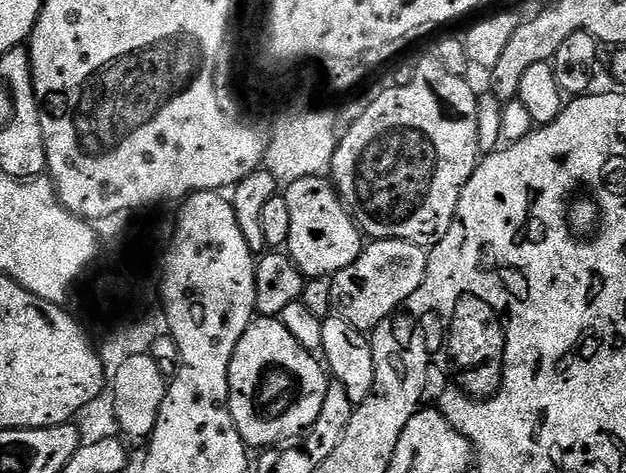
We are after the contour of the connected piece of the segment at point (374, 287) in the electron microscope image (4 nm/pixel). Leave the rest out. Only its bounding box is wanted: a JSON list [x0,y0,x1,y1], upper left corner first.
[332,238,429,332]

